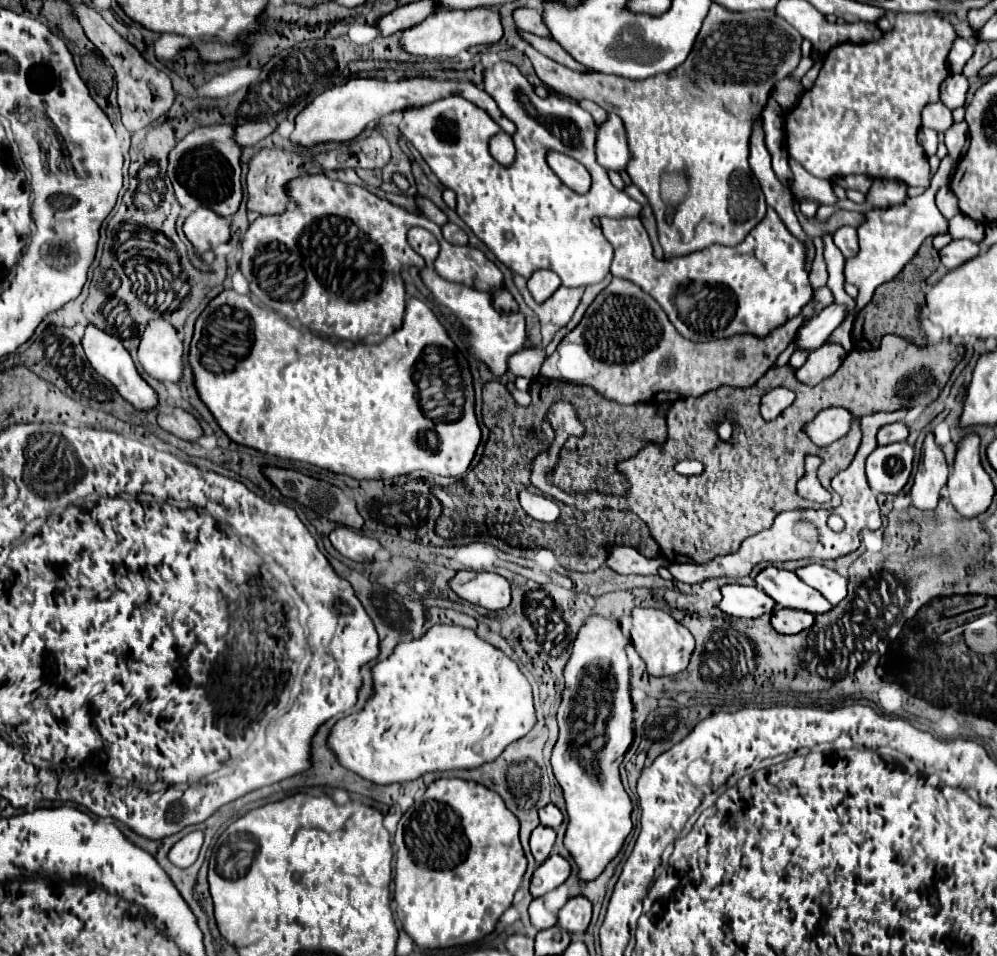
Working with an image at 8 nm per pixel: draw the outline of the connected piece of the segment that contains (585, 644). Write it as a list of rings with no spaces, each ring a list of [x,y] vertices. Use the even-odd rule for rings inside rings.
[[[590,617],[586,625],[580,629],[574,641],[572,657],[564,669],[566,689],[564,689],[562,703],[558,709],[560,737],[552,751],[552,769],[564,791],[566,811],[570,817],[564,845],[572,853],[576,865],[580,867],[580,879],[584,881],[596,879],[604,871],[604,867],[616,857],[616,853],[624,845],[624,839],[632,831],[632,821],[630,821],[632,803],[630,803],[628,793],[622,787],[620,773],[618,773],[624,753],[628,751],[634,739],[632,699],[630,699],[630,683],[628,683],[630,663],[626,655],[626,643],[628,639],[624,637],[616,621],[608,621],[604,617]]]

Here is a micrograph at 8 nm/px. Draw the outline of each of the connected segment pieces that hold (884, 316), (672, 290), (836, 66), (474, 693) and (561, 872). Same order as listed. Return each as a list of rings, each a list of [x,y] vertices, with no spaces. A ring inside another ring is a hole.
[[[928,237],[928,241],[924,241],[924,245],[916,253],[916,257],[892,281],[880,285],[876,289],[872,301],[856,315],[854,325],[852,325],[852,341],[854,341],[856,349],[876,349],[884,335],[888,335],[888,333],[900,335],[900,331],[912,331],[914,341],[928,343],[926,333],[918,321],[918,313],[924,307],[922,283],[938,269],[938,263],[940,263],[938,249],[934,249],[932,239],[934,237]]]
[[[768,209],[766,217],[748,233],[748,237],[734,247],[726,245],[710,245],[708,249],[680,255],[672,259],[656,259],[654,249],[650,243],[650,237],[638,217],[626,217],[626,219],[600,219],[604,237],[614,247],[614,261],[612,261],[612,275],[632,281],[640,289],[644,289],[648,295],[652,295],[660,307],[666,311],[674,327],[690,341],[712,341],[722,337],[732,337],[736,333],[752,333],[758,337],[768,335],[772,329],[784,325],[790,317],[796,317],[802,307],[810,301],[810,283],[808,283],[808,271],[806,271],[806,247],[802,241],[798,241],[778,213],[774,209]]]
[[[896,13],[896,21],[894,21],[894,31],[892,33],[884,33],[880,41],[872,41],[872,43],[842,43],[838,47],[834,47],[828,55],[826,55],[826,61],[824,61],[824,67],[820,71],[820,75],[816,77],[814,85],[802,95],[800,103],[790,109],[786,115],[784,115],[784,131],[786,131],[786,149],[788,149],[788,155],[800,163],[808,173],[812,173],[814,177],[820,177],[820,179],[836,179],[836,177],[846,177],[846,175],[866,175],[872,177],[872,179],[884,178],[884,179],[896,179],[896,181],[902,181],[906,183],[908,187],[922,187],[922,189],[928,189],[930,187],[930,163],[928,163],[928,157],[924,153],[924,149],[918,145],[916,141],[916,133],[920,129],[920,113],[922,109],[928,105],[928,103],[934,103],[938,101],[938,89],[940,89],[940,83],[948,77],[948,67],[946,67],[946,57],[948,57],[948,51],[952,47],[952,41],[956,39],[956,33],[952,29],[952,25],[940,17],[936,17],[936,13]]]
[[[434,625],[432,629],[428,629],[428,633],[424,633],[424,637],[414,639],[414,641],[404,641],[400,645],[396,645],[396,649],[392,651],[392,655],[382,661],[376,663],[370,669],[372,675],[372,685],[374,685],[374,695],[366,701],[364,709],[358,713],[352,713],[340,721],[334,723],[334,727],[330,729],[330,737],[328,737],[328,747],[334,751],[338,763],[354,773],[358,773],[360,777],[376,783],[376,785],[392,785],[392,783],[404,783],[404,781],[414,781],[418,777],[422,777],[424,773],[432,773],[432,771],[454,771],[454,769],[476,769],[484,763],[494,761],[496,757],[500,757],[500,753],[514,741],[518,741],[520,737],[524,737],[534,725],[536,725],[536,709],[532,703],[532,687],[528,683],[528,679],[524,677],[524,673],[520,671],[518,663],[512,661],[508,655],[504,655],[504,651],[500,651],[498,647],[492,647],[488,641],[480,639],[476,635],[476,631],[472,629],[464,629],[460,625]]]
[[[552,853],[532,875],[530,893],[532,897],[544,897],[548,891],[560,887],[570,875],[570,863],[562,857]]]

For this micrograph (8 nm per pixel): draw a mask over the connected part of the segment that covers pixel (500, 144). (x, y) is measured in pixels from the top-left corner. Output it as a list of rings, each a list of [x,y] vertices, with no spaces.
[[[498,133],[490,139],[490,155],[502,163],[502,165],[510,165],[514,161],[516,149],[512,143],[512,137],[508,133]]]

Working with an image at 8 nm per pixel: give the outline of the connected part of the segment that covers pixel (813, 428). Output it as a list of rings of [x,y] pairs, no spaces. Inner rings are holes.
[[[830,407],[830,409],[824,409],[822,413],[818,413],[814,421],[804,425],[804,433],[808,433],[808,437],[814,441],[814,445],[824,447],[824,445],[830,445],[836,439],[844,437],[844,433],[848,433],[854,419],[856,417],[846,413],[846,409]]]

